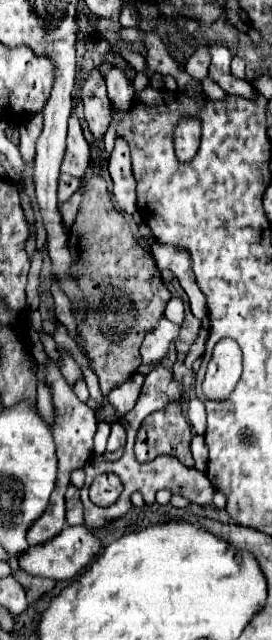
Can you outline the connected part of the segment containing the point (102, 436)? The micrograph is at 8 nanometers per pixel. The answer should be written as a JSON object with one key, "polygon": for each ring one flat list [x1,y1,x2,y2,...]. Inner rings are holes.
{"polygon":[[99,422,97,434,95,434,95,452,97,452,97,454,103,454,103,452,105,452,105,444,107,444,109,432,111,432,109,424,105,424,105,422]]}

